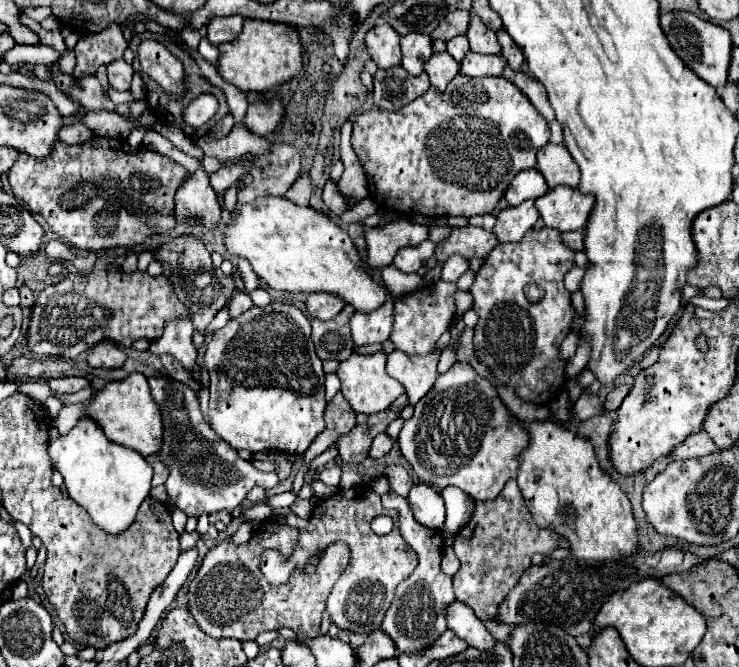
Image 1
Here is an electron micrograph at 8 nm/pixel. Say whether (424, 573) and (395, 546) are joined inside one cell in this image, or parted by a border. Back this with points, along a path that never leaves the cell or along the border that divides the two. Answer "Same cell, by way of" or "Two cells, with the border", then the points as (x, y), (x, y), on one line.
Two cells, with the border (385, 508), (387, 510), (396, 510), (399, 513), (400, 533), (406, 540), (406, 543), (417, 553), (417, 567), (405, 581), (398, 585), (394, 599)

